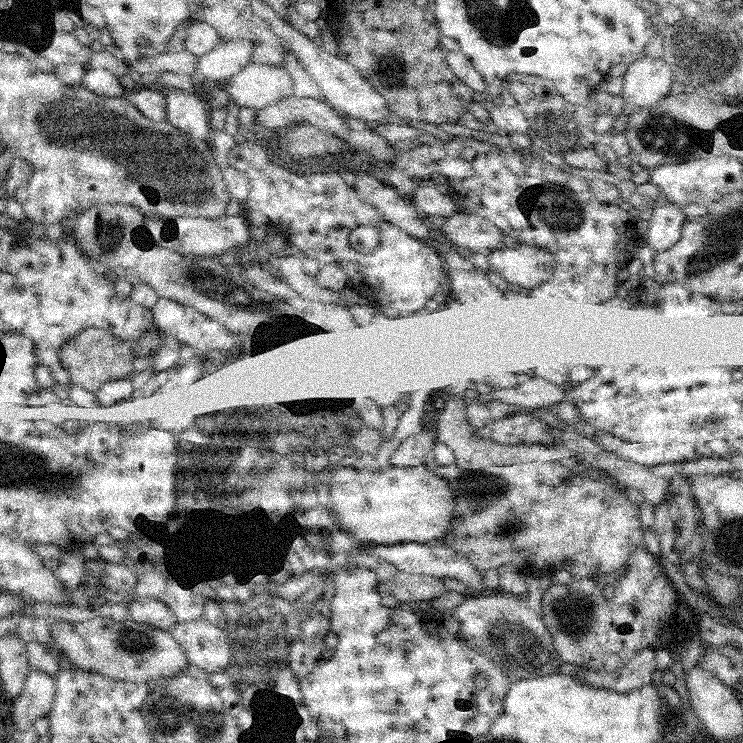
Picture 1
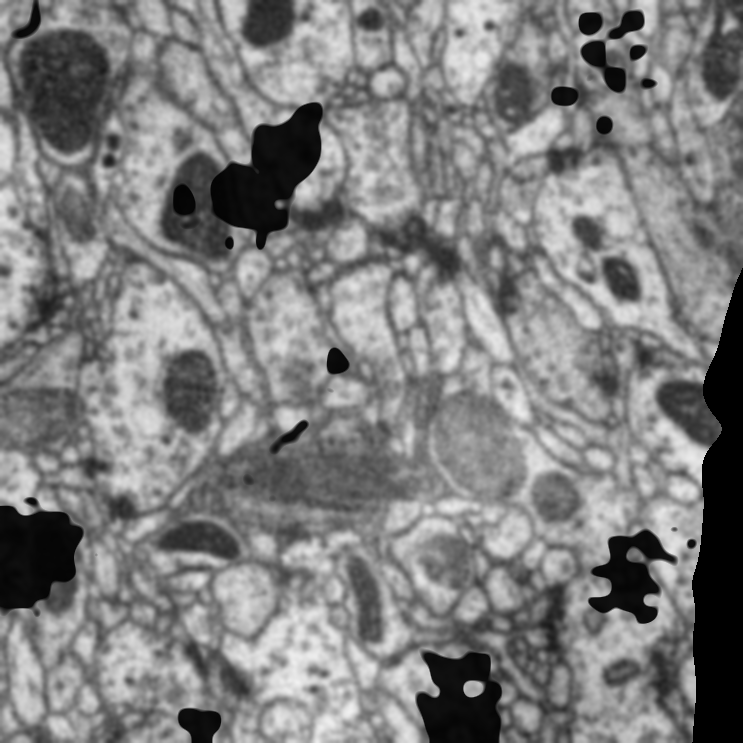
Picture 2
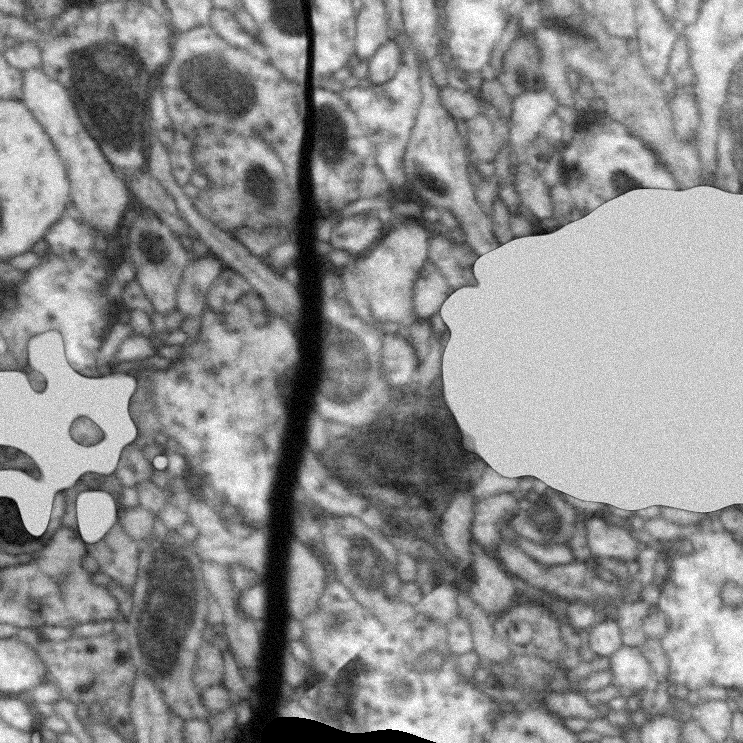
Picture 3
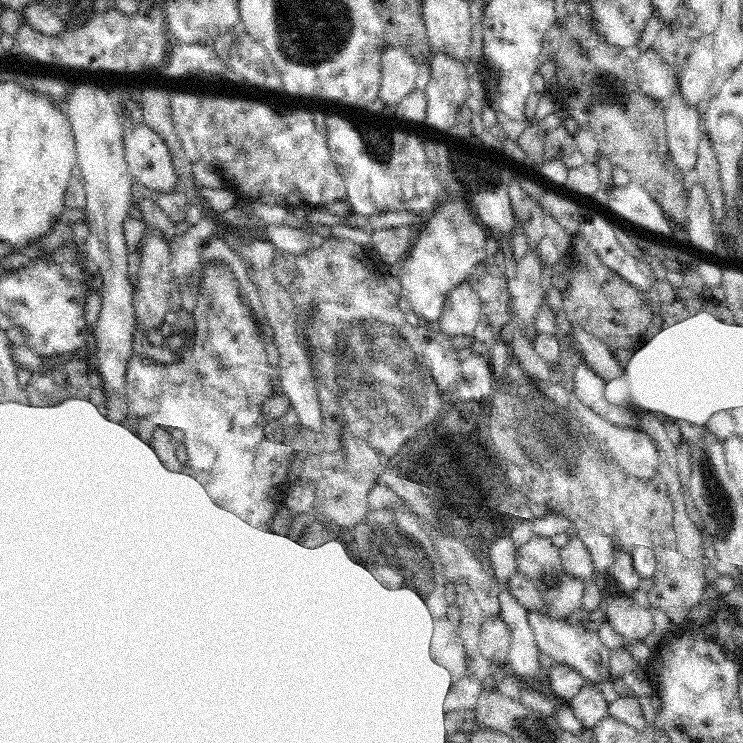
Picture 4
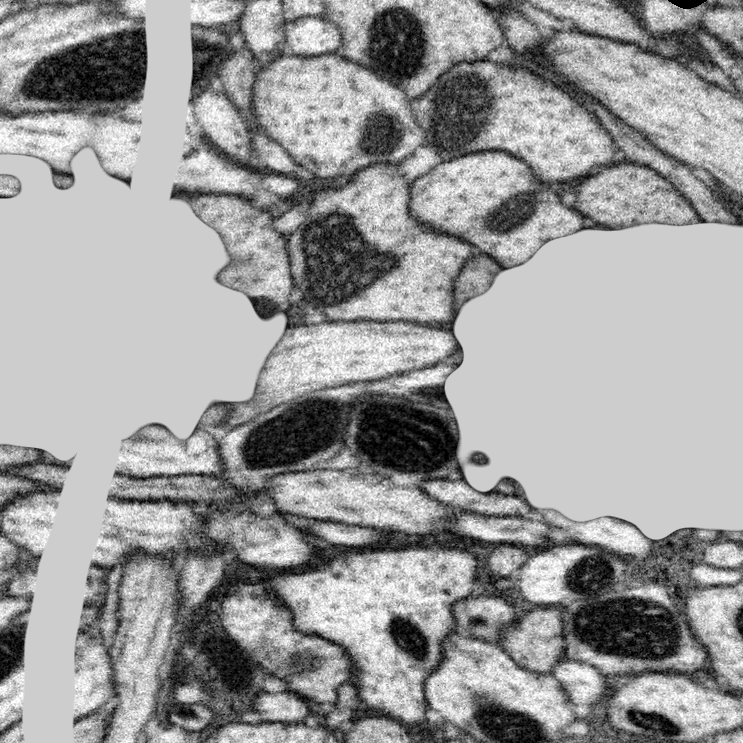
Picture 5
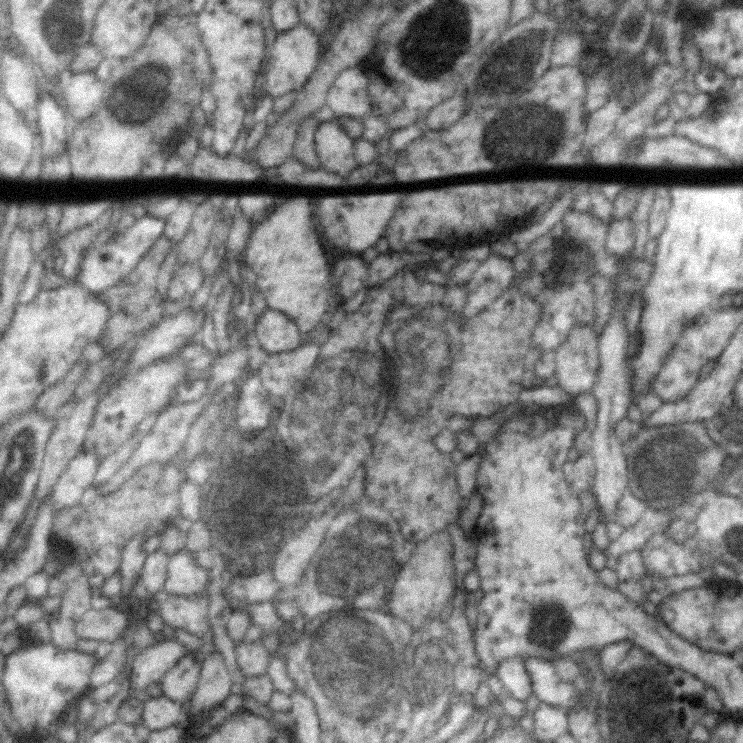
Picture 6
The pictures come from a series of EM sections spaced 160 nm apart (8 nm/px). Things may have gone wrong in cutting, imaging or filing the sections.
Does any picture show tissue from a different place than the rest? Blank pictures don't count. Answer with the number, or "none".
5

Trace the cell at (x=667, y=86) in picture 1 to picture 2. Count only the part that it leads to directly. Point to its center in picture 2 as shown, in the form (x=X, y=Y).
(x=535, y=137)

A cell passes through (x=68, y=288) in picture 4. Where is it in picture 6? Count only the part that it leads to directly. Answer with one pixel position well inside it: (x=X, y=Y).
(x=705, y=340)

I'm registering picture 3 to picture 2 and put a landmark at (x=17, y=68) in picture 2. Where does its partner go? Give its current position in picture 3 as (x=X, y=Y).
(x=67, y=86)

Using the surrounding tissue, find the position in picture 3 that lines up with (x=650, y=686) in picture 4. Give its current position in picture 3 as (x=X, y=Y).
(x=652, y=621)

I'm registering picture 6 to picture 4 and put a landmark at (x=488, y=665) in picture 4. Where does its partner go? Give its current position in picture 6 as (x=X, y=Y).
(x=250, y=675)

